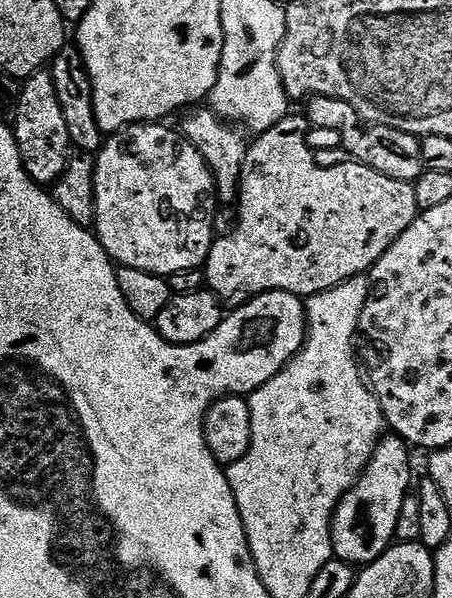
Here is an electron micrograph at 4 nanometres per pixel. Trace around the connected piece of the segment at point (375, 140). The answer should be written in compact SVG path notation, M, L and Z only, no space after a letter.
M315 95L306 105L304 115L309 119L311 128L335 131L342 138L342 147L350 154L347 156L353 162L368 165L376 169L376 173L384 173L384 177L412 184L427 170L424 153L421 152L422 139L419 136L397 131L394 127L382 127L379 123L367 125L360 117L360 113L356 113L356 109L348 105L348 101Z

